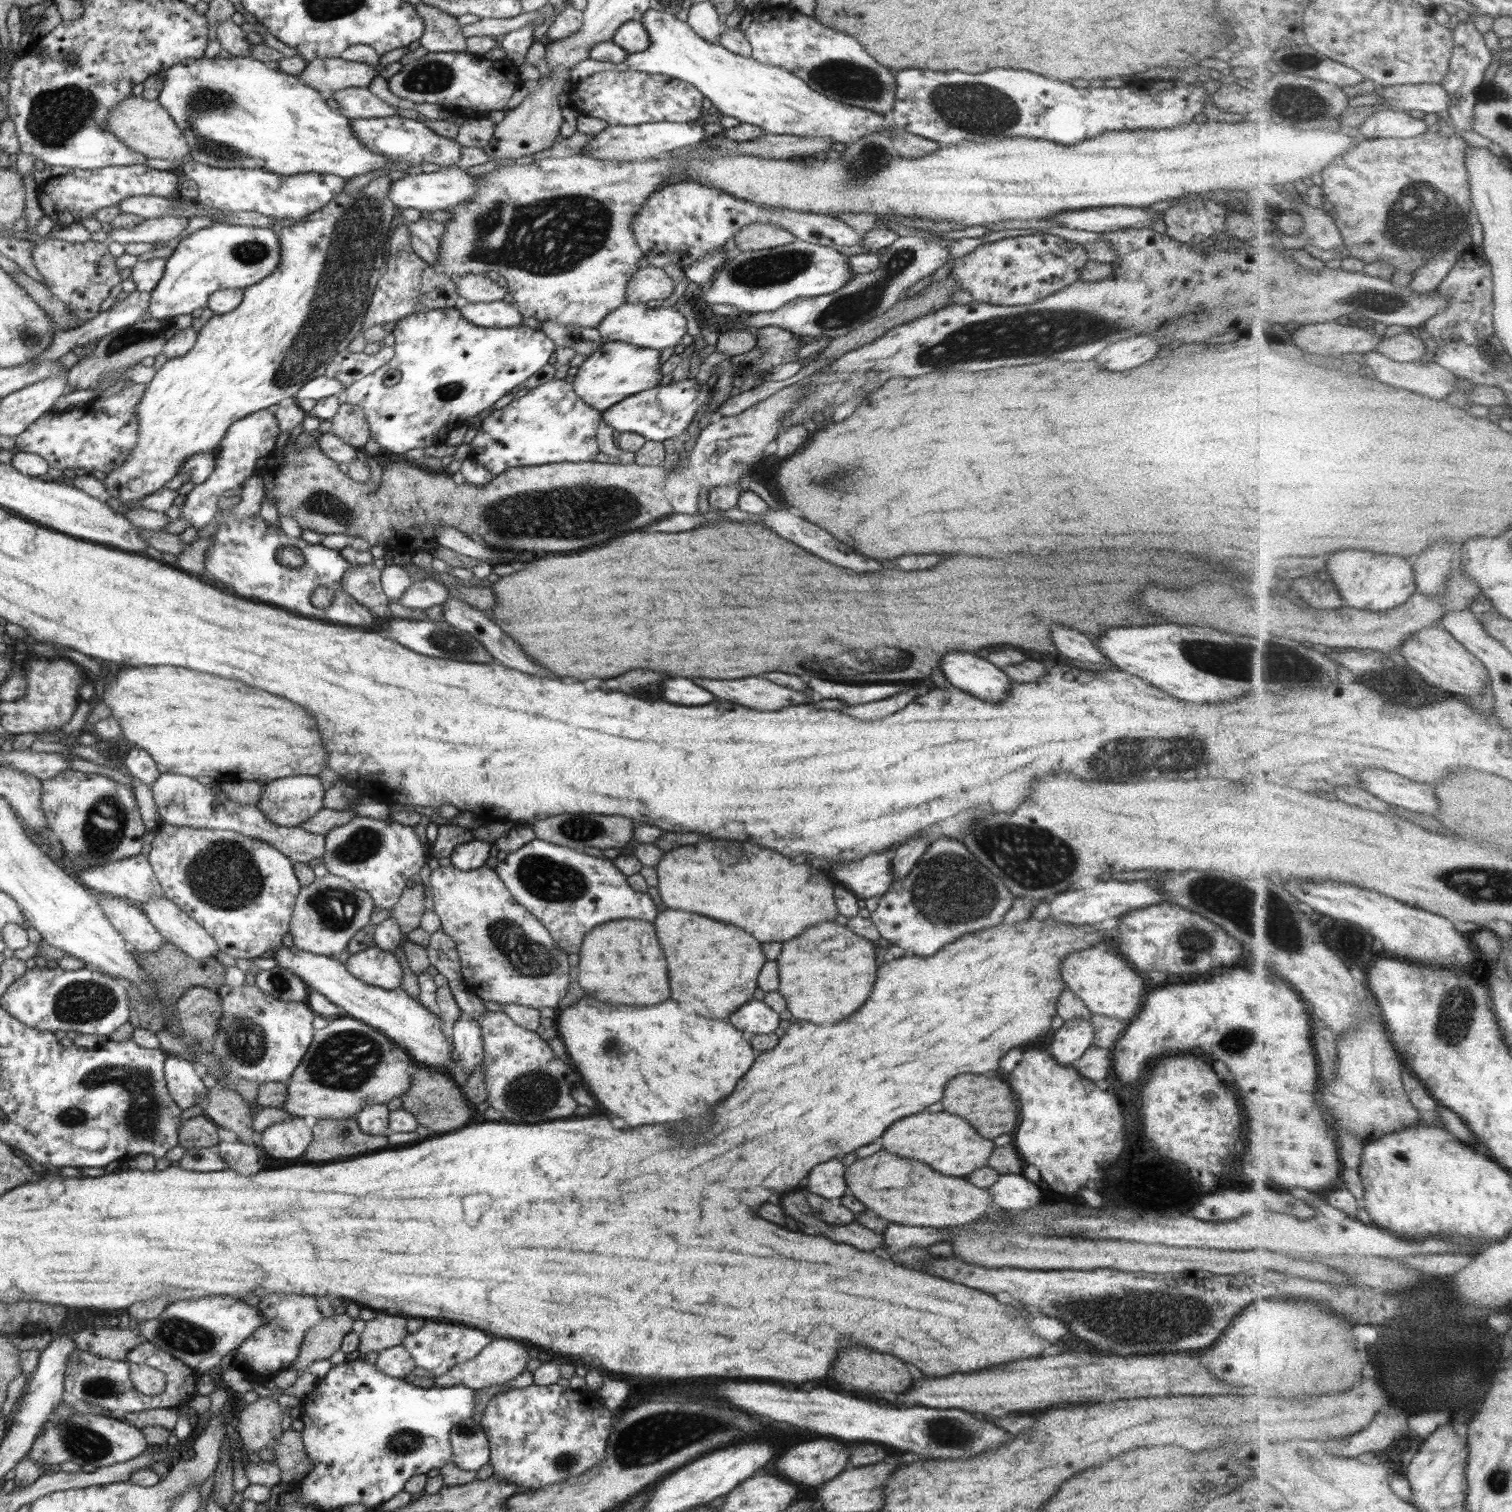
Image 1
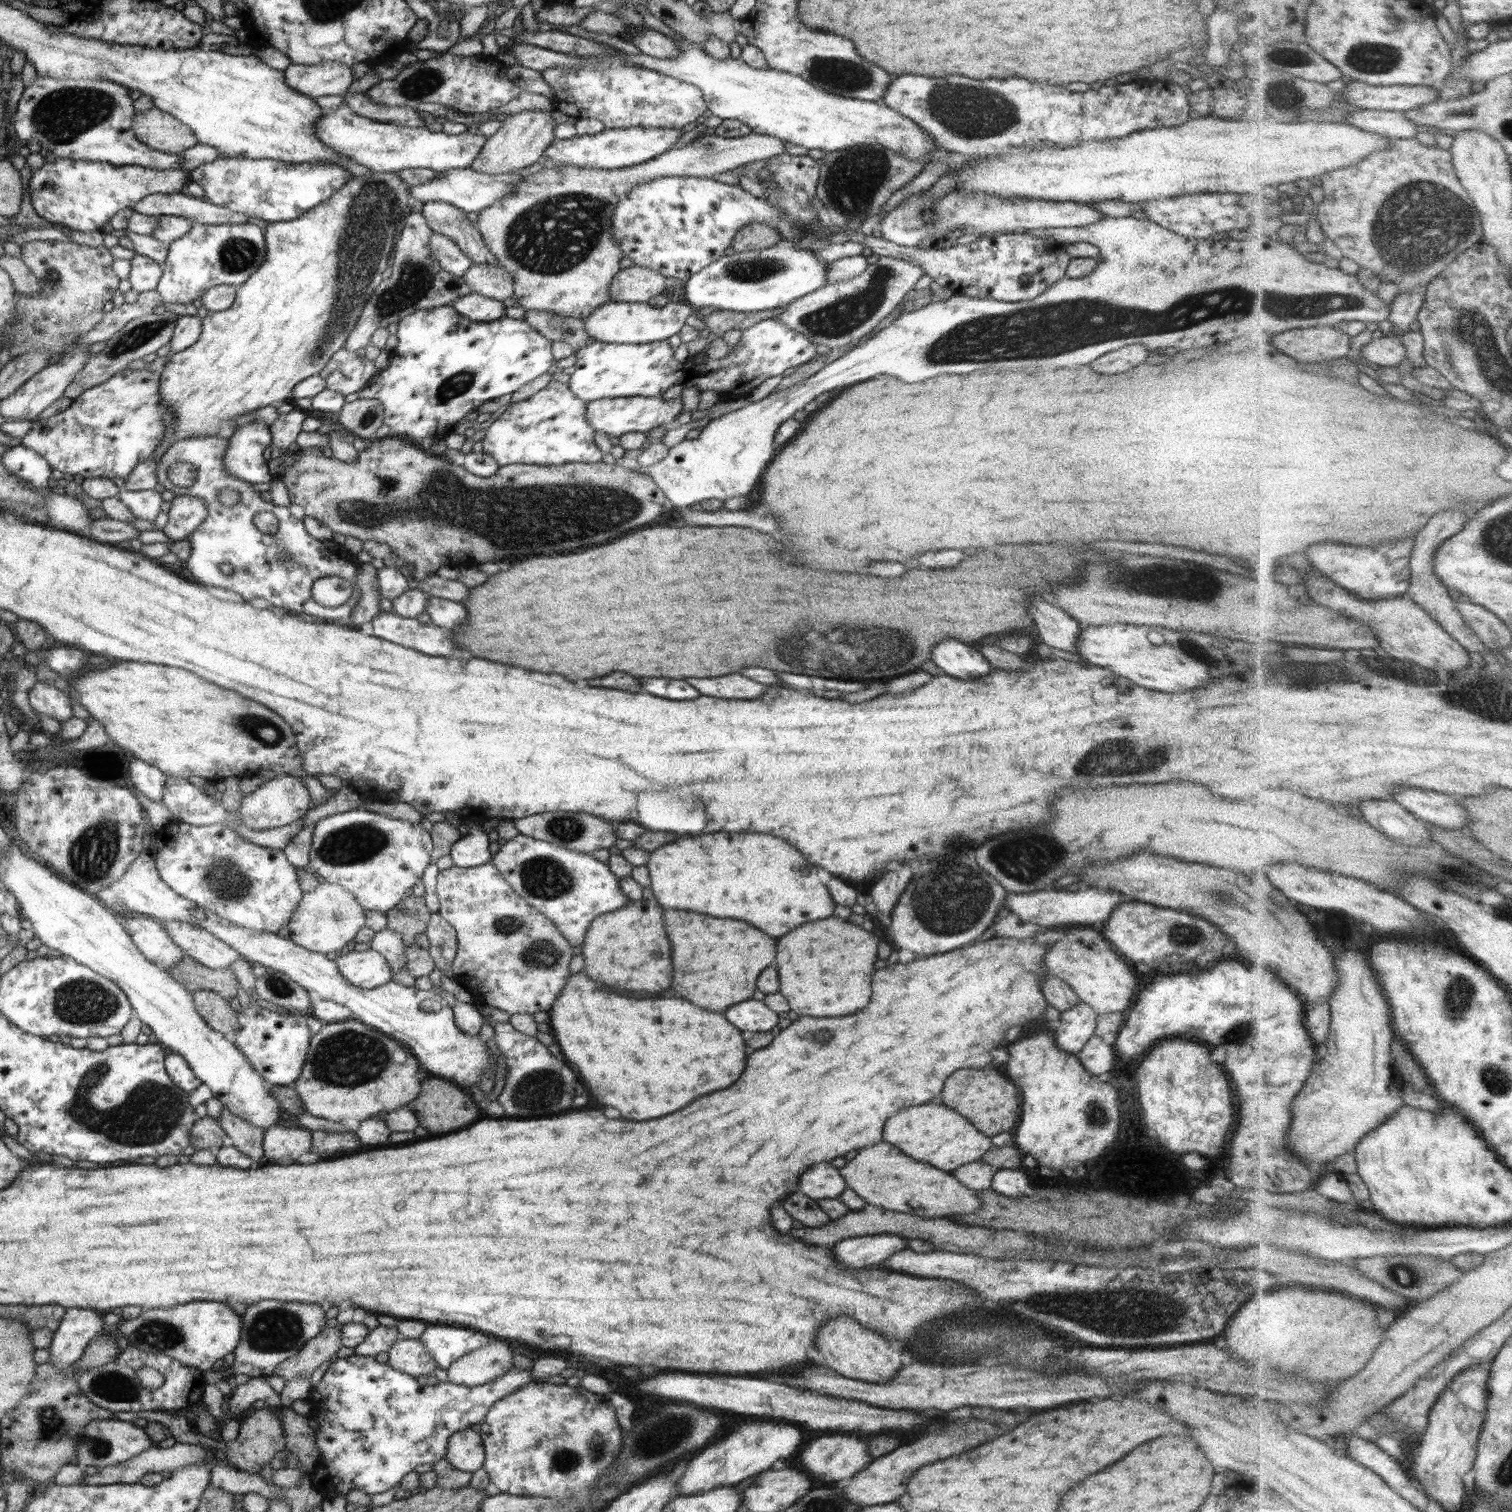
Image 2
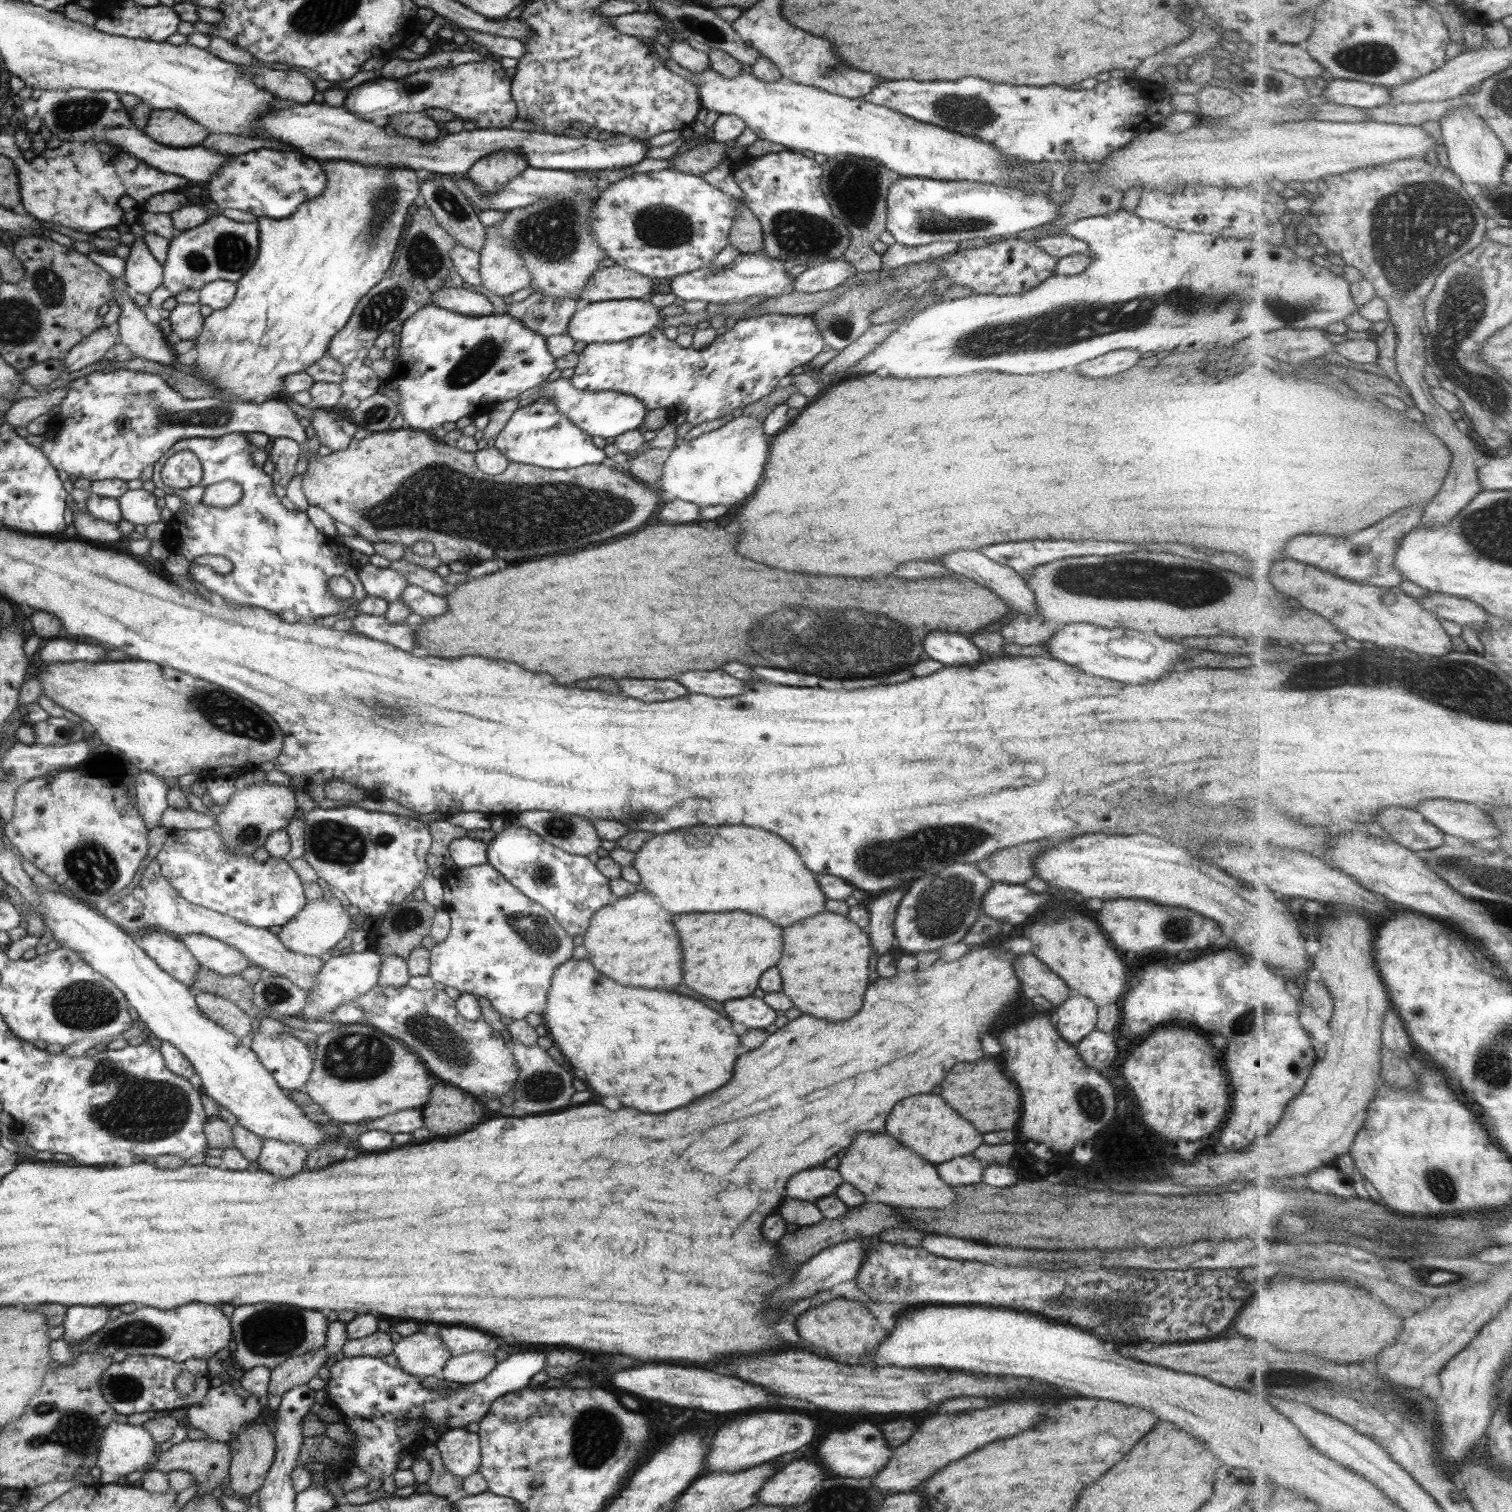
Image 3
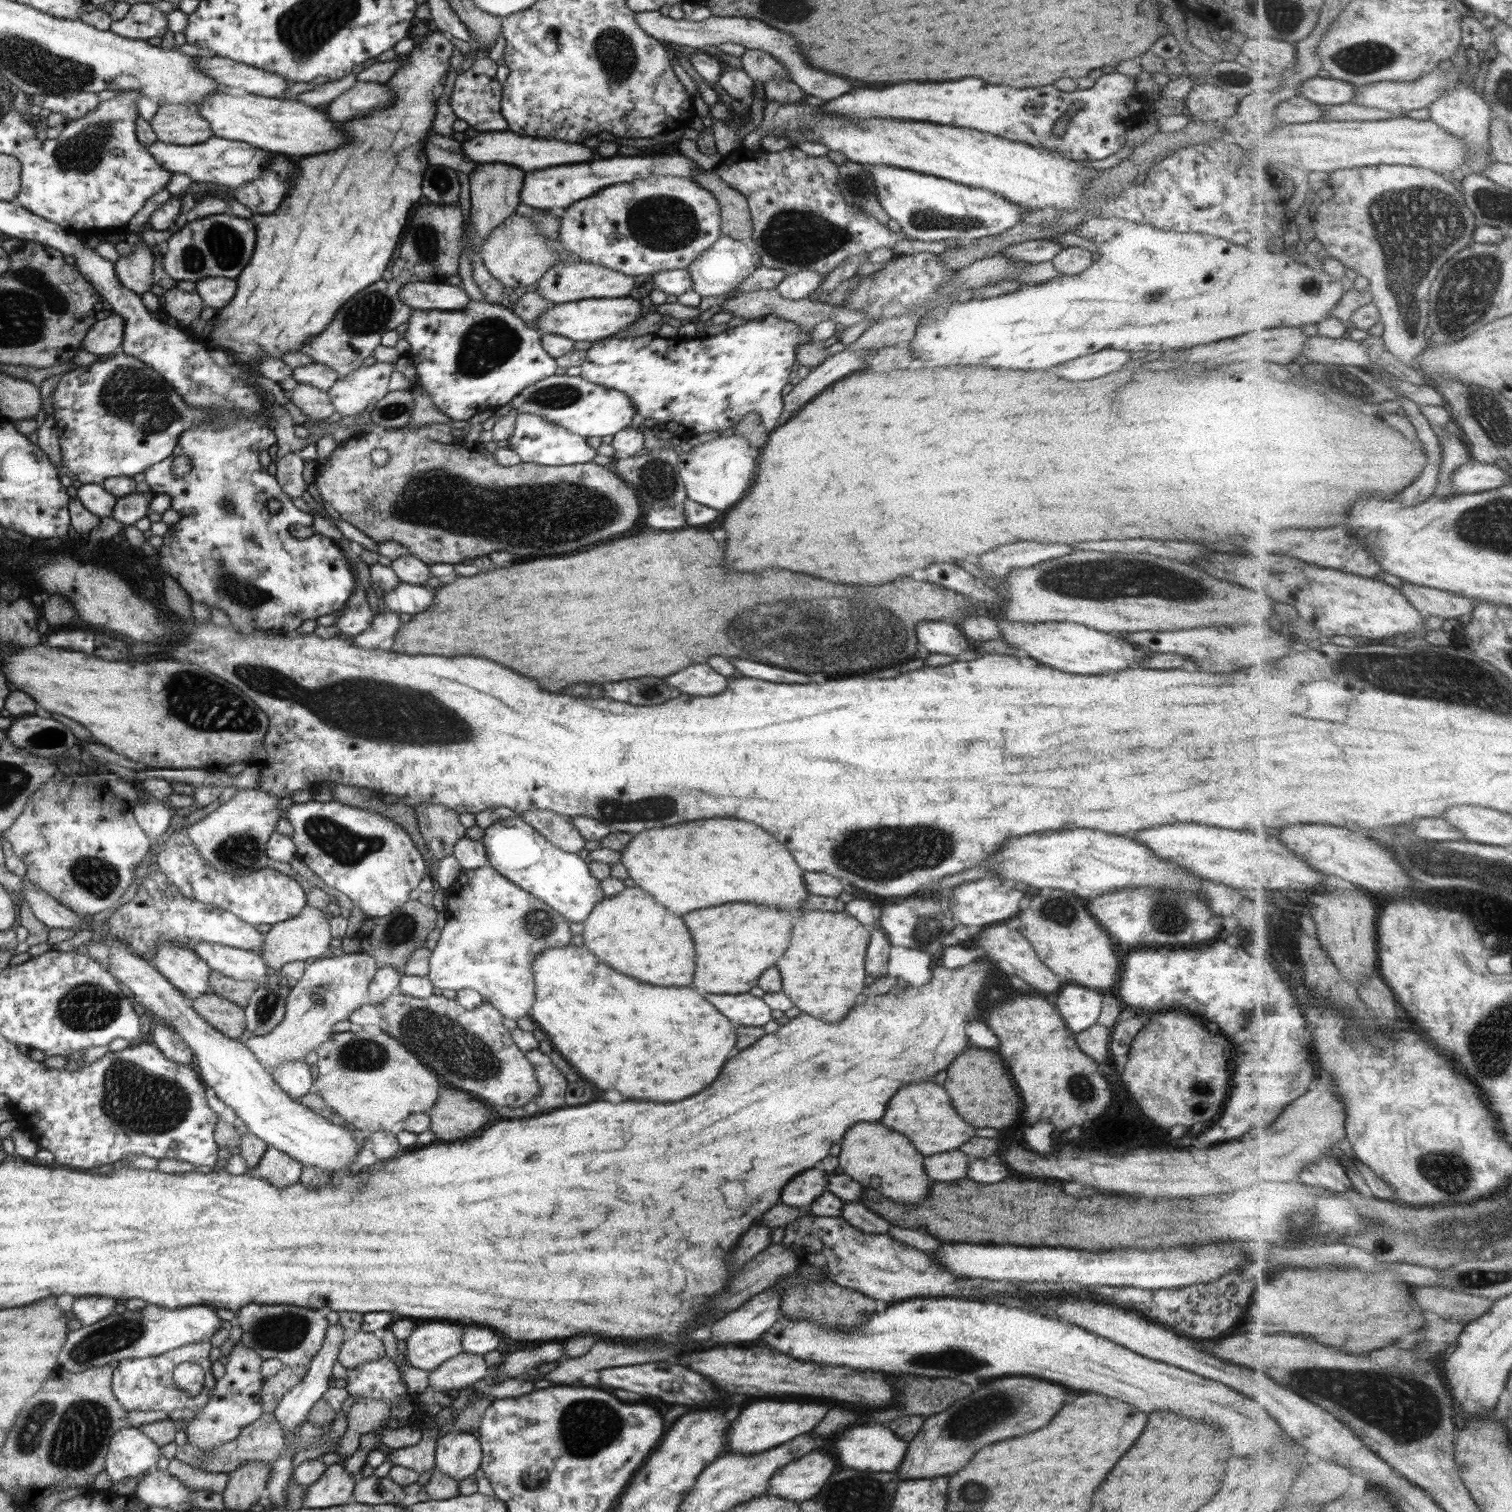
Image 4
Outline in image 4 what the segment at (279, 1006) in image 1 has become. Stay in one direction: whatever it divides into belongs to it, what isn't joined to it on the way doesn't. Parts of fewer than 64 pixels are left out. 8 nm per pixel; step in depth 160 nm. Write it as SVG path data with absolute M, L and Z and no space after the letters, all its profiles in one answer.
M304 1060L285 1062L272 1068L270 1073L274 1077L276 1084L279 1084L284 1092L296 1100L308 1095L308 1090L312 1088L312 1082L315 1082L314 1078L312 1078L310 1065Z

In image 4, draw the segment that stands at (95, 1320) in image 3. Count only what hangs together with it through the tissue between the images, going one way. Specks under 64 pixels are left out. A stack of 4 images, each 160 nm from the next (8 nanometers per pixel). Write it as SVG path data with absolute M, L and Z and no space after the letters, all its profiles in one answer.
M82 1296L76 1298L71 1312L73 1317L78 1319L83 1326L92 1326L102 1319L106 1319L115 1312L117 1305L114 1298L104 1298L104 1296Z

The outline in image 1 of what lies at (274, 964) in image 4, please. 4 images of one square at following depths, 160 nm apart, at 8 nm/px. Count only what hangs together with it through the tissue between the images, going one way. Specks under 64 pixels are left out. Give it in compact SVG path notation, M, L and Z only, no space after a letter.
M330 874L316 878L300 892L289 922L289 932L300 950L330 957L330 954L342 953L355 934L367 926L375 910L368 892L360 891L348 880Z

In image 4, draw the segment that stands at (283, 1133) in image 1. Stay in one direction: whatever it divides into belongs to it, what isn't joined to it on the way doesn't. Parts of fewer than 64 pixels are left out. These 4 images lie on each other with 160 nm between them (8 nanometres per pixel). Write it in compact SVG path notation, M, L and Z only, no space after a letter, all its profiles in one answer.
M268 1145L258 1166L248 1167L247 1174L260 1177L274 1184L276 1188L288 1188L302 1178L303 1167L298 1160L294 1160L286 1152L280 1152L279 1149Z

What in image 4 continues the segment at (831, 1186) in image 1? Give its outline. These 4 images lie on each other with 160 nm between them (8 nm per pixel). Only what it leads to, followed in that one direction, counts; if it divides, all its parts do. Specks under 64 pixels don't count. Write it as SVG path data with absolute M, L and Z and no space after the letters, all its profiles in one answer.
M841 1166L835 1168L833 1172L822 1172L822 1170L806 1170L806 1174L796 1176L786 1188L782 1190L780 1202L798 1207L808 1207L827 1190L827 1174L844 1173Z

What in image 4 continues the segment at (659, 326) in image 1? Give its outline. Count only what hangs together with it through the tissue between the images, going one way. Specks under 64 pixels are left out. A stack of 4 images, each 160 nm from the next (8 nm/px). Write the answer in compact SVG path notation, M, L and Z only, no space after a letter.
M633 297L589 298L551 306L531 325L541 335L556 334L574 341L606 340L619 330L625 329L638 317L646 314L642 306Z

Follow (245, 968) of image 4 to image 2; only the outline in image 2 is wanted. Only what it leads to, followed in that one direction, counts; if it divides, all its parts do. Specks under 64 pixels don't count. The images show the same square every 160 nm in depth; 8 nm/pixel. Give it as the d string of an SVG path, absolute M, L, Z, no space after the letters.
M169 920L162 924L172 940L183 948L184 954L207 968L214 971L226 969L240 959L235 948L214 936L208 929L179 920Z

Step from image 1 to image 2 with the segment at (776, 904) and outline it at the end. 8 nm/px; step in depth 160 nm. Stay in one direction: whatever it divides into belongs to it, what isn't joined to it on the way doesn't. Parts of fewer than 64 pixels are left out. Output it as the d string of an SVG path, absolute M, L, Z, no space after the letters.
M712 832L702 836L682 836L650 853L645 864L650 875L650 890L664 910L690 910L716 918L746 920L770 936L784 936L804 922L834 915L835 906L827 886L820 881L818 868L804 860L790 844L768 834Z

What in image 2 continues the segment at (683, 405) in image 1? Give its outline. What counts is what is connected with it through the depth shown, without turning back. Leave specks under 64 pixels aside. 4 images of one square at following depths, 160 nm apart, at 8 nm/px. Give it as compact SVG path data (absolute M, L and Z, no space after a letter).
M629 396L628 398L604 398L604 400L592 400L586 403L586 420L594 428L595 432L604 432L608 436L622 436L627 432L648 433L656 426L668 428L677 425L676 418L684 412L682 398L665 401L663 396Z

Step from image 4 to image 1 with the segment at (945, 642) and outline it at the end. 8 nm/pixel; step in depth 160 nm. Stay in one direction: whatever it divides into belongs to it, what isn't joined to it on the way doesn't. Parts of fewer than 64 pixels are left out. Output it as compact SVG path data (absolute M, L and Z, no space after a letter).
M950 652L940 660L940 668L950 684L982 700L1004 700L1008 696L1008 676L972 652Z

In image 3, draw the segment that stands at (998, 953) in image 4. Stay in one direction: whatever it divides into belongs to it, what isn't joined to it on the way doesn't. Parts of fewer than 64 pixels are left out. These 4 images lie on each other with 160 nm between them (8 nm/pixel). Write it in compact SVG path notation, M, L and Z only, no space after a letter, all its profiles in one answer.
M1034 954L1018 955L1012 963L1019 980L1032 986L1053 1006L1062 1004L1073 992L1055 972Z

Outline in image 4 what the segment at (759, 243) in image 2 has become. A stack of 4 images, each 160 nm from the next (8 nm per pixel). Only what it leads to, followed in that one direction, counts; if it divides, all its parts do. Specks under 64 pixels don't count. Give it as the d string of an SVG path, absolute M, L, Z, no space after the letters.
M714 170L692 174L690 177L717 200L721 234L750 243L753 224L746 197L724 182Z

